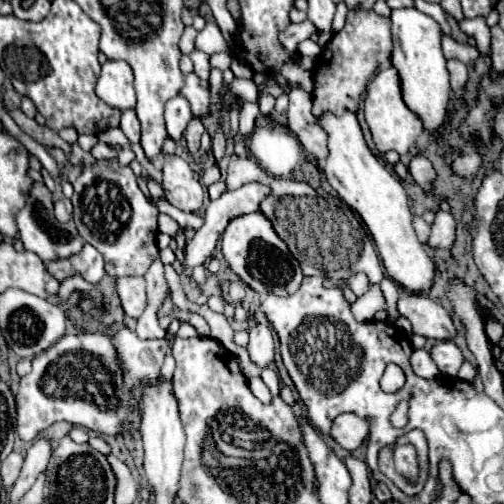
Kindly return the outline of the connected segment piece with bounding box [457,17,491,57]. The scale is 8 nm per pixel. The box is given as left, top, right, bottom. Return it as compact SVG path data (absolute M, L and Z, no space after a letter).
M475 17L475 19L463 19L457 23L459 29L471 37L475 37L477 41L477 49L483 57L489 57L491 55L491 33L489 33L489 27L485 25L485 19L483 17Z

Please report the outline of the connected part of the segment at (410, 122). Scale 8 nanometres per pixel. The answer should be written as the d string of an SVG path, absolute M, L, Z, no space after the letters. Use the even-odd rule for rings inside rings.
M387 67L387 69L379 69L375 73L375 77L369 81L367 85L367 93L365 93L365 101L363 101L363 113L365 113L365 121L371 129L375 147L379 153L387 153L387 151L397 151L399 155L405 155L411 145L415 143L415 139L423 133L423 125L417 119L417 115L413 111L407 109L407 105L401 99L401 89L399 89L399 75L397 69Z

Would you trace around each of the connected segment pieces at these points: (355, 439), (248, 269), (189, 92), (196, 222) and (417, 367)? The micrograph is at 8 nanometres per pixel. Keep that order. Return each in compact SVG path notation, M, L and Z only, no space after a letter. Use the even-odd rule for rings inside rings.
M341 413L331 427L331 437L347 451L355 451L369 435L369 423L355 413Z
M249 213L249 215L239 215L237 219L231 219L229 225L225 227L225 233L221 237L223 241L223 257L241 277L243 283L247 283L251 289L257 293L273 293L273 295L291 295L299 289L303 273L289 253L285 241L273 231L273 225L269 223L267 215L261 213Z
M195 73L185 75L185 85L181 89L181 95L189 101L193 115L207 115L209 111L209 83L201 81Z
M165 199L155 201L155 203L157 203L157 207L159 207L159 211L161 211L161 213L167 213L169 217L173 217L173 219L175 219L179 225L183 225L183 227L199 229L199 227L201 227L201 223L203 223L203 217L201 217L201 215L195 215L195 213L183 213L183 211L179 211L177 207L169 205Z
M415 349L411 355L413 371L423 379L435 379L441 371L437 371L437 365L433 363L433 357L425 349Z

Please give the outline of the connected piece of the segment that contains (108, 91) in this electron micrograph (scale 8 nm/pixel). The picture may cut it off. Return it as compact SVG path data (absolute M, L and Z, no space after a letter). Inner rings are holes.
M107 61L101 67L97 81L97 95L105 103L125 111L135 107L135 89L133 89L133 69L125 61Z

